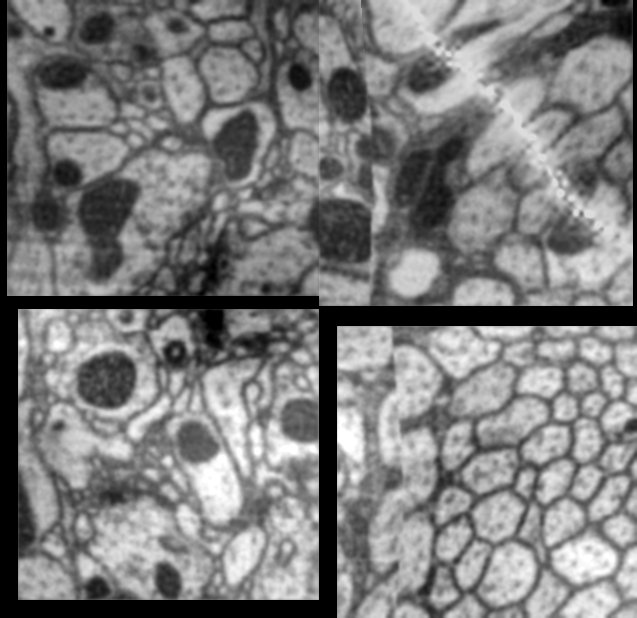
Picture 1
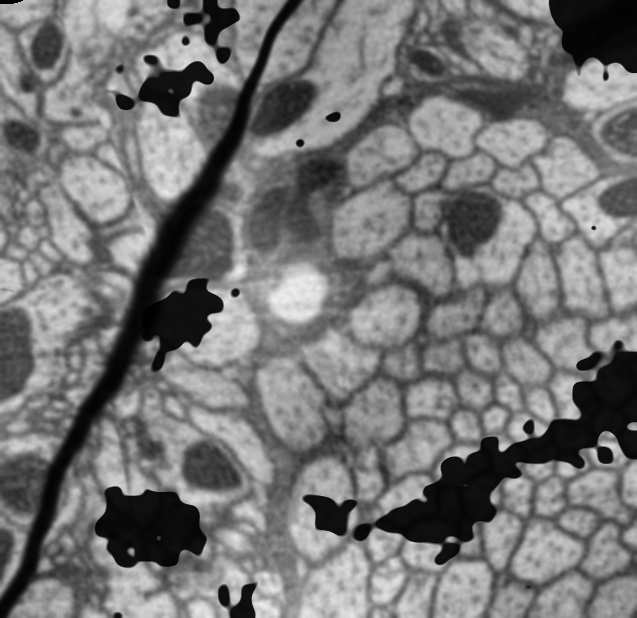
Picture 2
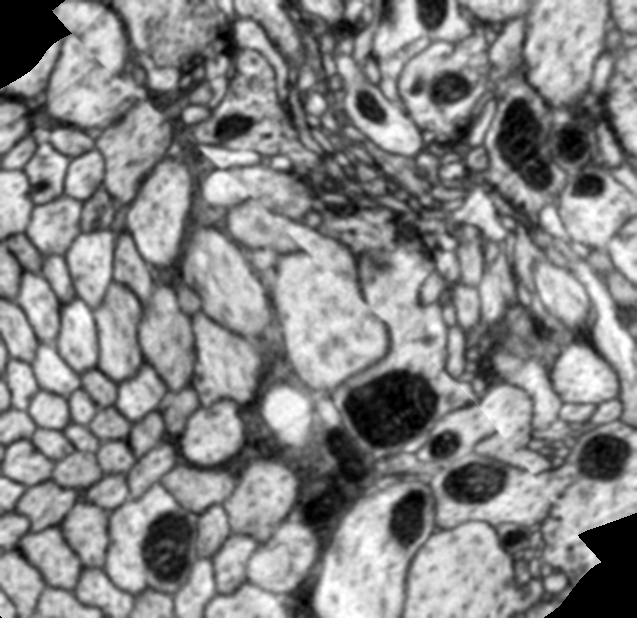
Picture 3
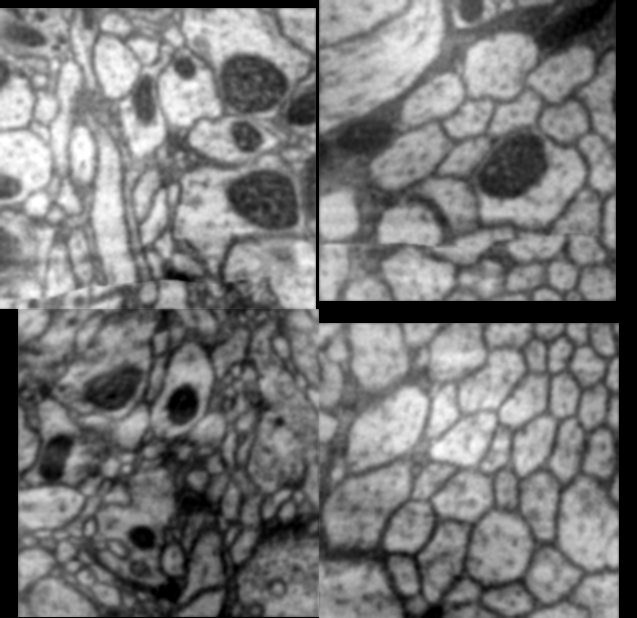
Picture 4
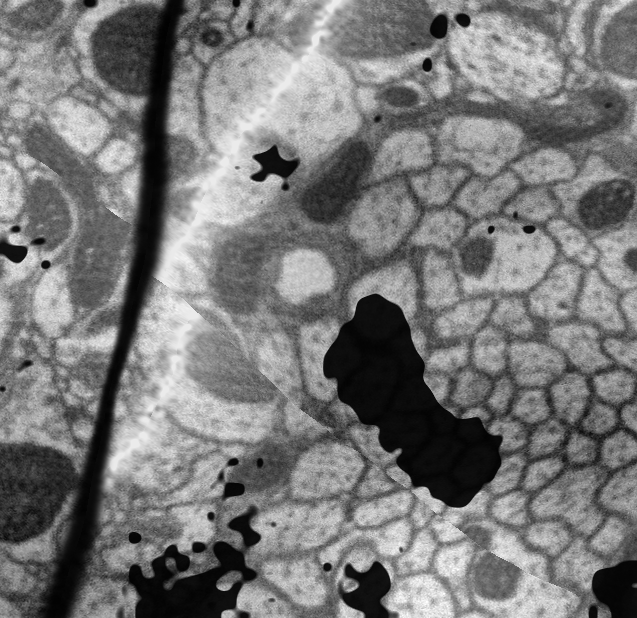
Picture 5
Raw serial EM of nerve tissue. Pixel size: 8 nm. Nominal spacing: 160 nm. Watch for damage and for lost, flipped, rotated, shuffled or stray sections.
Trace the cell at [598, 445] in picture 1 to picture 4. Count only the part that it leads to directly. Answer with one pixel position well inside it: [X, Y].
[565, 398]

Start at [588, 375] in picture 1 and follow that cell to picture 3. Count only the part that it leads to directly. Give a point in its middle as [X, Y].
[107, 424]

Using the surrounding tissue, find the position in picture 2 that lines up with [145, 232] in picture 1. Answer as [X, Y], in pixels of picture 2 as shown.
[54, 342]

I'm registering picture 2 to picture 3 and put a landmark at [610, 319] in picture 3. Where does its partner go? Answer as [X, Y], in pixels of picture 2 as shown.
[43, 215]

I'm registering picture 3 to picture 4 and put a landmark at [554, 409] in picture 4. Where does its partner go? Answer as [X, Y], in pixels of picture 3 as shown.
[56, 366]

